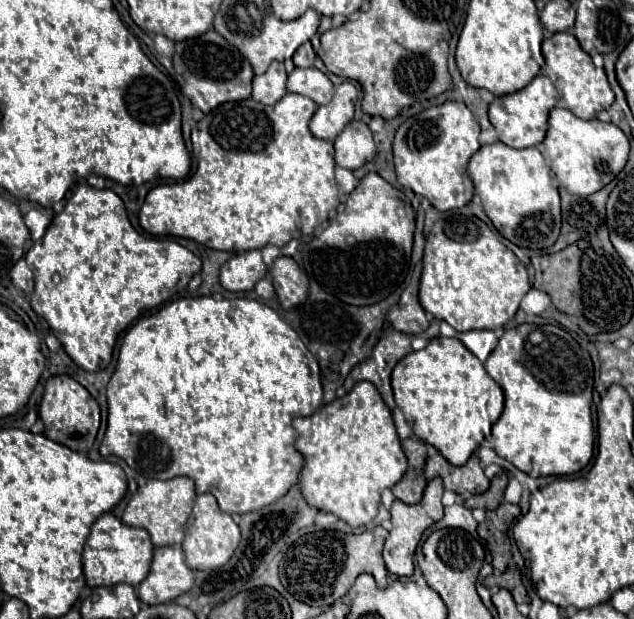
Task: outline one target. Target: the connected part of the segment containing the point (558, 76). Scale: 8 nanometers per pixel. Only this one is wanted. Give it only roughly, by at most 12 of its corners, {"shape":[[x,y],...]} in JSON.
{"shape":[[573,34],[541,44],[557,107],[597,118],[615,94]]}

